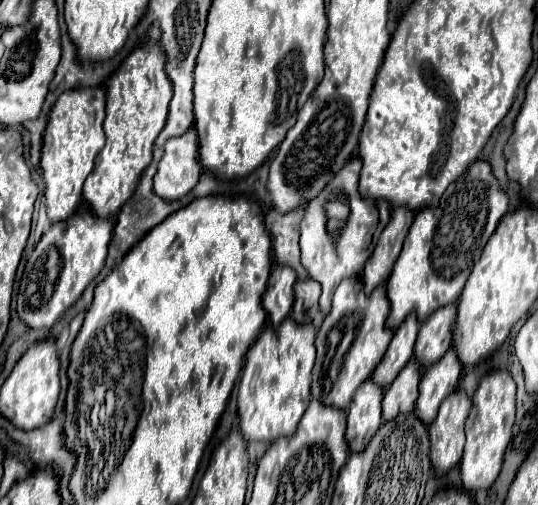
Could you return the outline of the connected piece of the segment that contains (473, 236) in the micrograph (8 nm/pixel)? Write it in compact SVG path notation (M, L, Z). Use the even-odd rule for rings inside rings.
M479 158L445 190L437 208L417 212L387 280L387 298L391 302L389 328L395 330L411 310L415 310L423 322L433 310L457 302L473 264L479 260L499 220L505 216L507 202L509 198L493 176L491 164Z

